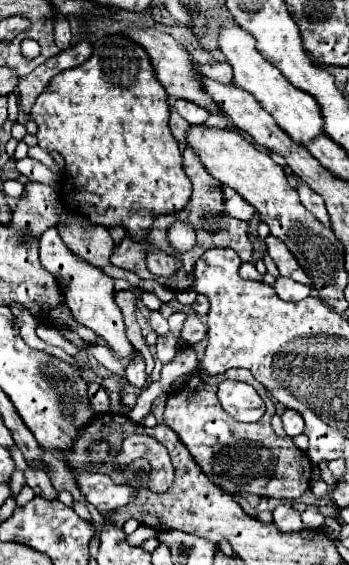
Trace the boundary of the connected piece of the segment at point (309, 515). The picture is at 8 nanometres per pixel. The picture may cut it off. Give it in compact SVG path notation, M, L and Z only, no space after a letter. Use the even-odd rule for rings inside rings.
M308 505L306 511L302 513L302 523L306 529L318 529L324 523L324 517L320 515L316 505Z

